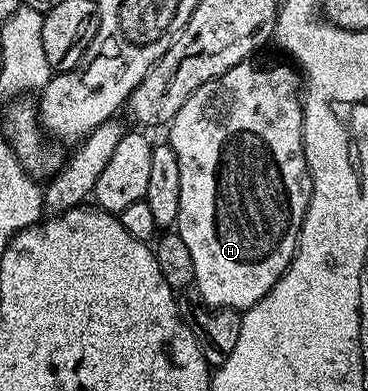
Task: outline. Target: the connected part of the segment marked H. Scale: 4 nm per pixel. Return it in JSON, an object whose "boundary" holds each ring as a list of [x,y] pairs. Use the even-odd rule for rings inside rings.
{"boundary":[[[249,58],[238,62],[232,69],[226,70],[220,77],[206,81],[183,102],[182,108],[174,114],[167,125],[166,142],[178,154],[178,170],[180,171],[182,190],[178,198],[178,218],[174,225],[180,233],[182,242],[186,242],[190,255],[194,258],[194,288],[204,299],[204,303],[212,308],[234,308],[247,310],[253,308],[274,285],[282,278],[284,271],[296,256],[300,246],[300,231],[306,218],[306,210],[312,193],[312,175],[304,153],[304,106],[301,93],[298,91],[298,72],[291,63],[283,64],[280,60],[256,60]]]}

